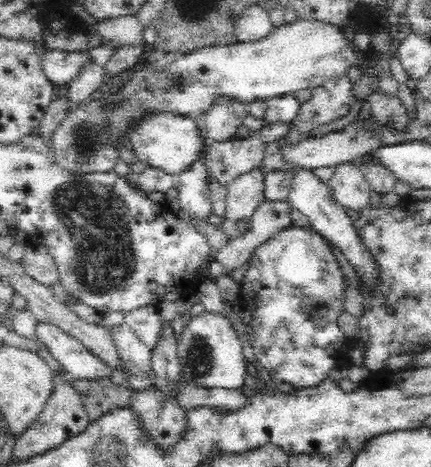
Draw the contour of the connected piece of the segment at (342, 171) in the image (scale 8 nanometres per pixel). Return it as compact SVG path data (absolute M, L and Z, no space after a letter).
M350 162L335 168L333 176L327 182L332 198L345 209L363 211L370 205L369 197L372 191L364 173Z

